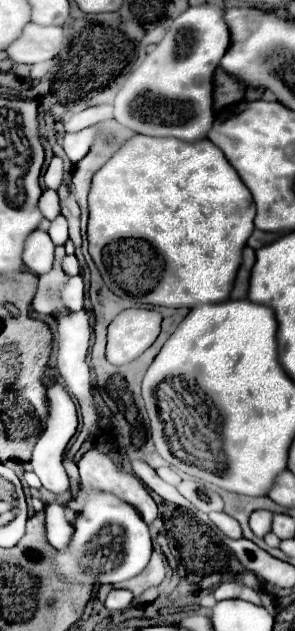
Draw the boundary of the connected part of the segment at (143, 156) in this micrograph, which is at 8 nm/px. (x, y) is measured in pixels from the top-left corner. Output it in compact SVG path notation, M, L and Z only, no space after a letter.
M136 134L94 174L88 208L88 252L116 296L168 308L228 300L242 262L242 248L254 230L254 204L236 170L208 138L188 144L176 138Z

